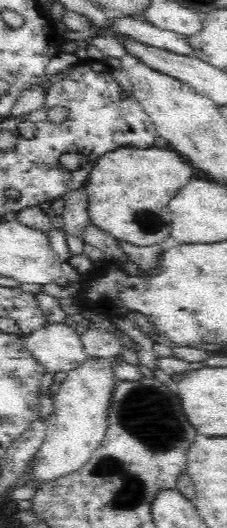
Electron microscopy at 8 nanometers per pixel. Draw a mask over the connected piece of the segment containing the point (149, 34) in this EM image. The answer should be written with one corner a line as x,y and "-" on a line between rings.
131,16
115,18
110,23
111,35
124,35
151,47
193,56
193,47
186,35
159,29
151,22
141,22

